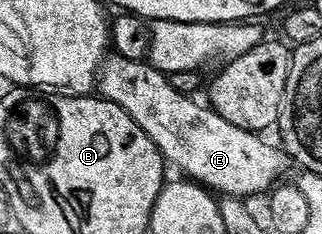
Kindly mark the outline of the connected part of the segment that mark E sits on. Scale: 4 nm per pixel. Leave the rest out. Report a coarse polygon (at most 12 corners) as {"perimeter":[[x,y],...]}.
{"perimeter":[[103,55],[96,91],[167,164],[226,197],[266,193],[281,146],[149,61]]}

